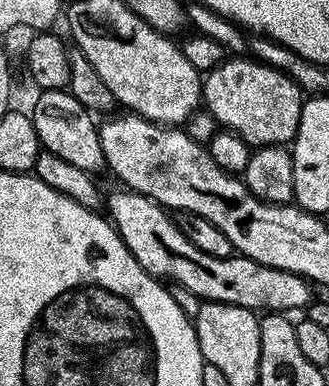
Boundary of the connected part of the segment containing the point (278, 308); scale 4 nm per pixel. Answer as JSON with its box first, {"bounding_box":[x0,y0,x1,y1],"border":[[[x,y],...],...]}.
{"bounding_box":[105,189,312,312],"border":[[[117,189],[105,195],[105,213],[140,268],[147,270],[154,278],[188,288],[202,302],[223,302],[255,312],[291,312],[301,306],[302,309],[309,307],[312,286],[299,274],[268,268],[256,260],[241,256],[208,256],[208,252],[200,252],[200,248],[196,248],[196,244],[192,244],[192,240],[180,232],[177,221],[168,213],[167,207],[146,194]]]}

